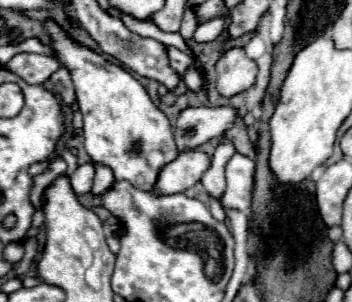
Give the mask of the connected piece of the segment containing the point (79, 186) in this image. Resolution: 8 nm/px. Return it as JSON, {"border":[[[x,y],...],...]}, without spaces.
{"border":[[[90,162],[78,166],[78,170],[70,176],[70,184],[72,184],[72,190],[76,192],[76,196],[82,196],[82,194],[90,192],[92,182],[94,182],[94,174],[96,174],[96,170]]]}

